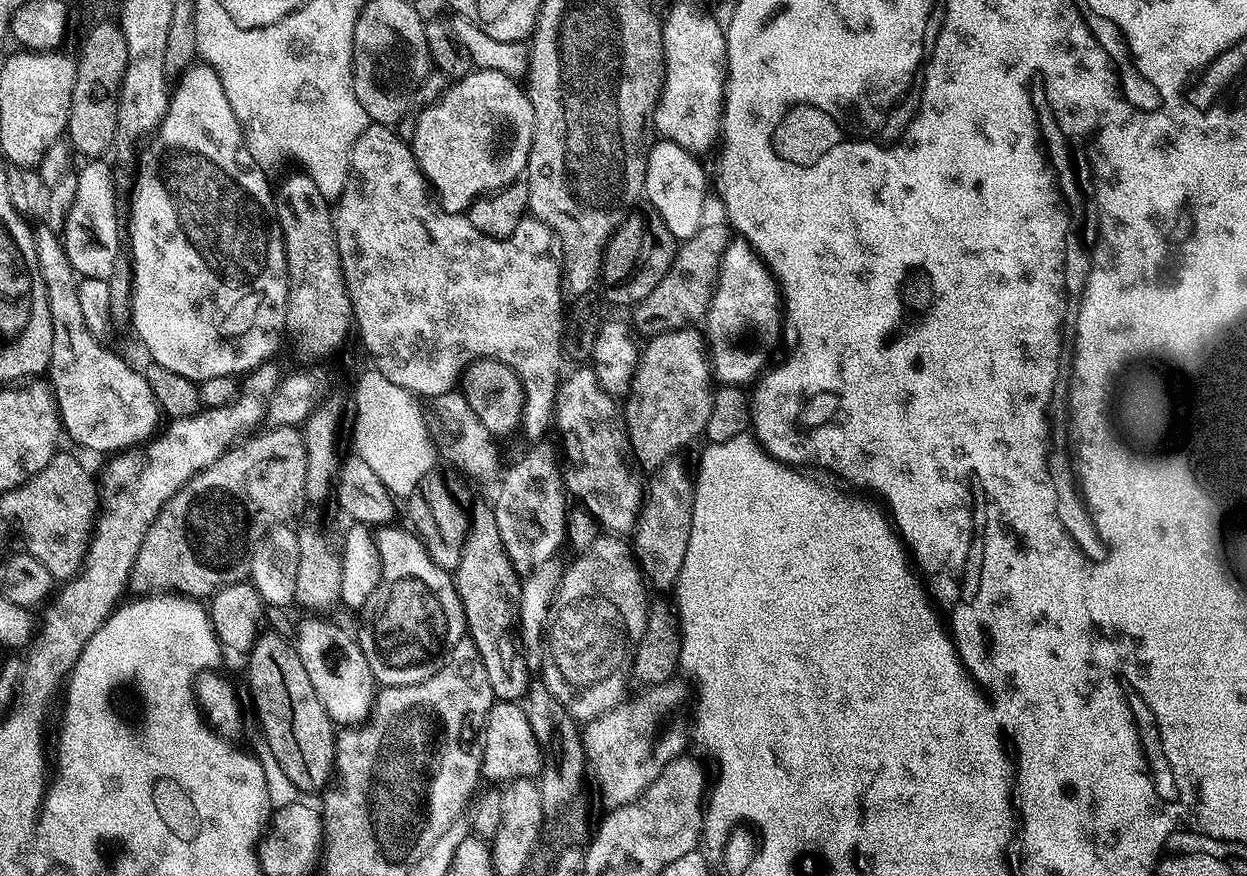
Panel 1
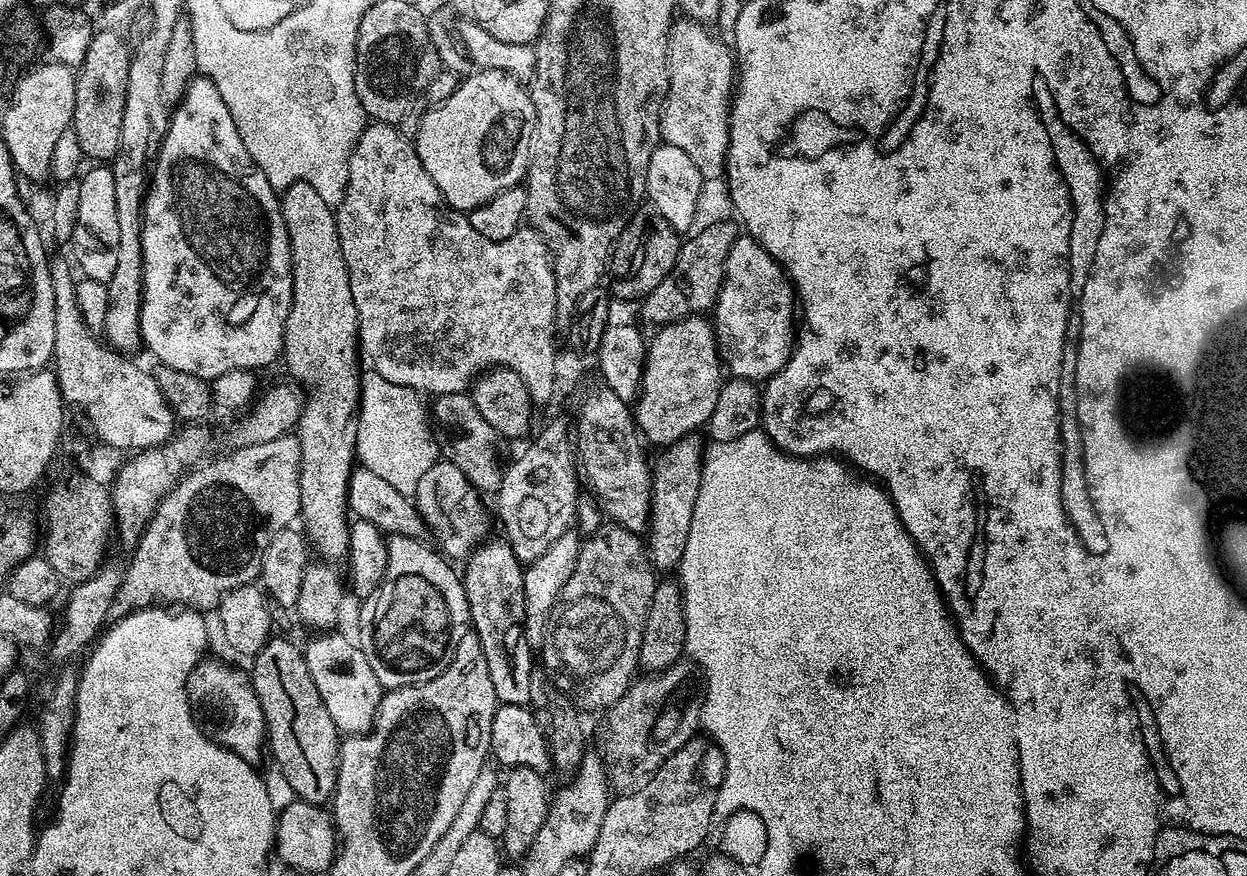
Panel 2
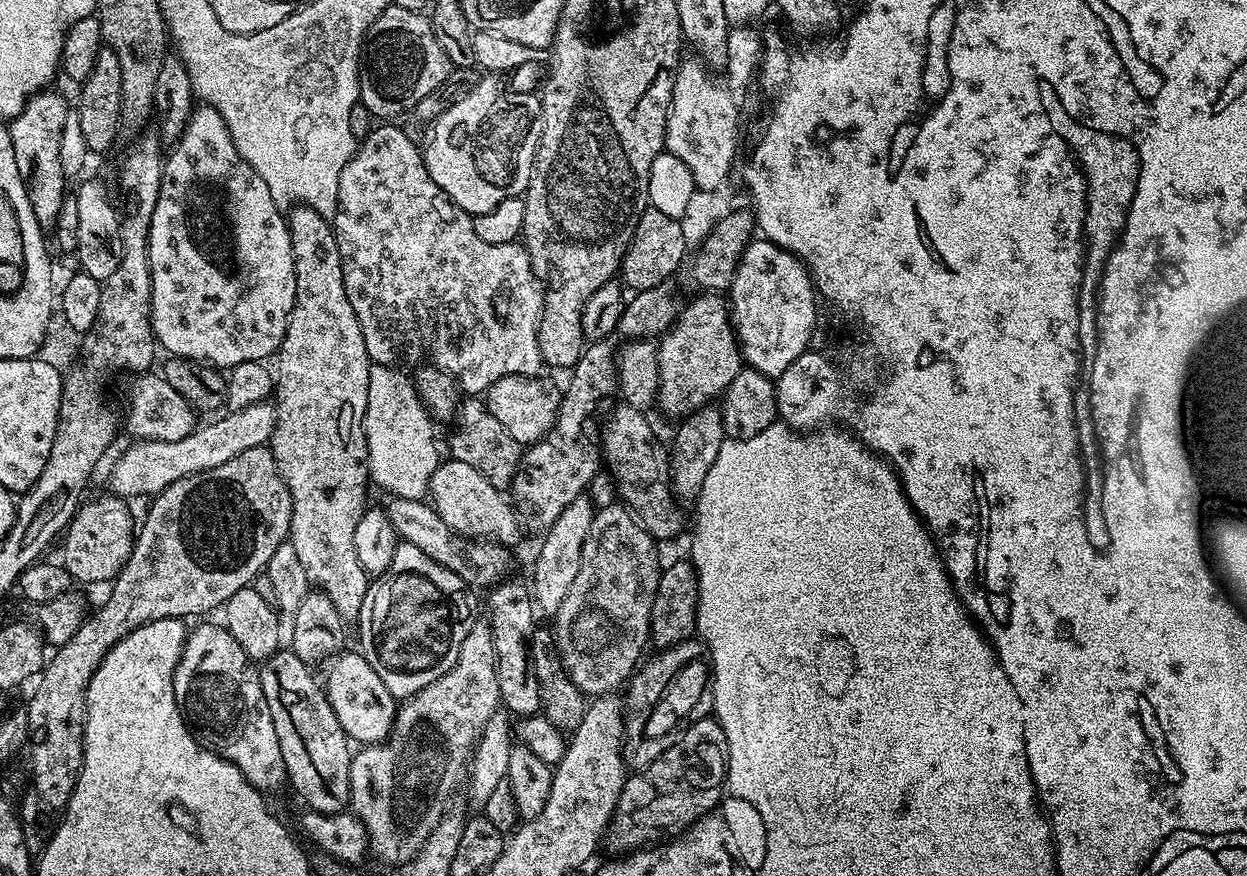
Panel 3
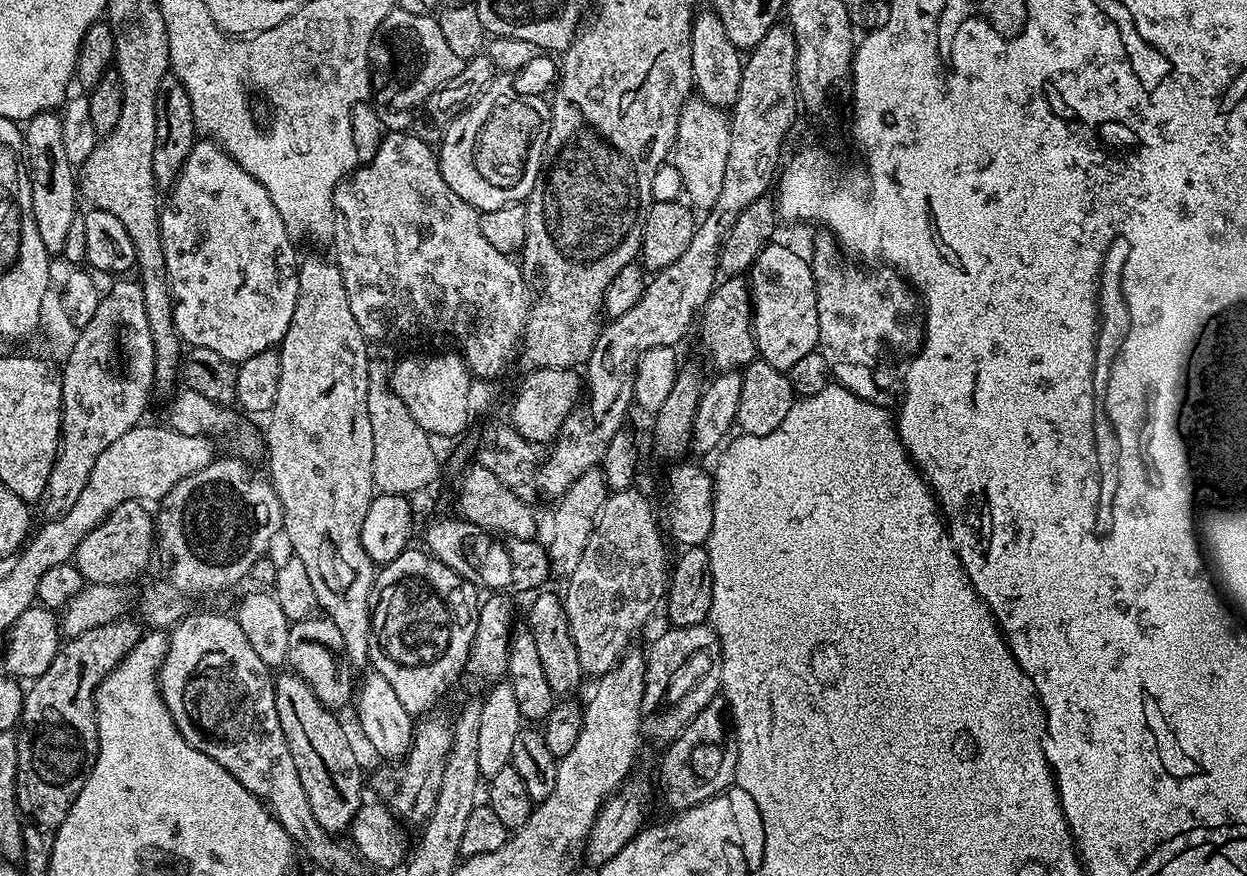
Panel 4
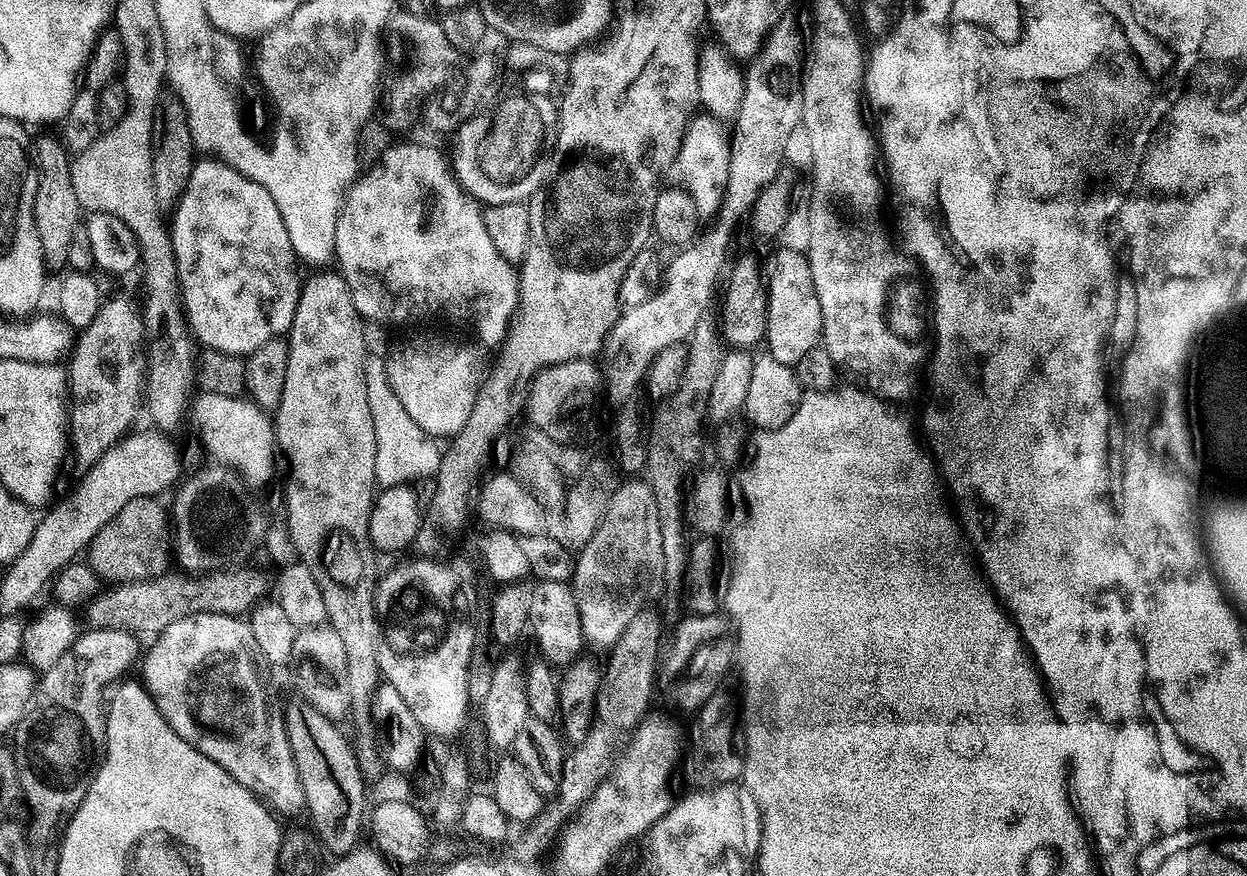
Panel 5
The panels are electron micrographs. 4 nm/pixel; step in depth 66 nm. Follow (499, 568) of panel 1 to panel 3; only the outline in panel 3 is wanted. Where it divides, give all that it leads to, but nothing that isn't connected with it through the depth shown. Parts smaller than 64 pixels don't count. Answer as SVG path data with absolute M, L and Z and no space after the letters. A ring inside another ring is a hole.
M505 579L493 587L496 589L488 596L489 614L487 613L487 615L490 617L494 640L500 704L513 717L523 718L537 715L542 708L538 678L532 669L532 650L530 647L530 641L534 635L534 629L532 629L534 597L527 583L519 584L518 581L512 579Z

